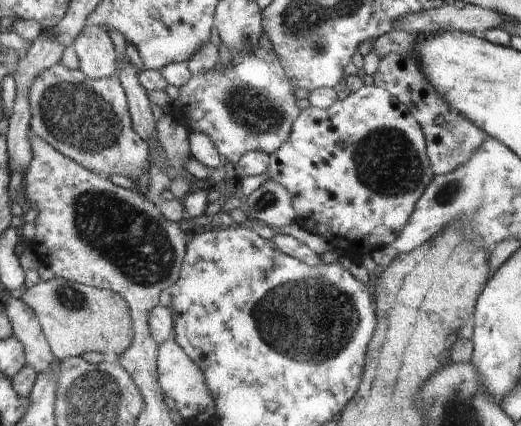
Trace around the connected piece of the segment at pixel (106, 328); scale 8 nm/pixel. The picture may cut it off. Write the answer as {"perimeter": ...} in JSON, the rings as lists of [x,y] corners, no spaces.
{"perimeter":[[[55,276],[49,281],[41,280],[24,293],[19,293],[18,298],[34,310],[51,352],[57,360],[78,357],[87,351],[98,351],[107,358],[117,358],[132,343],[133,319],[128,303],[112,290],[74,283]]]}

